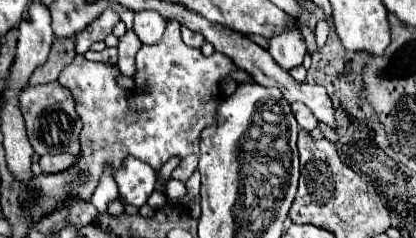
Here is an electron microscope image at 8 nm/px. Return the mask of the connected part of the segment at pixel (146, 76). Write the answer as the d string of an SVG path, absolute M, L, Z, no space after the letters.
M168 21L164 37L156 45L142 45L136 55L136 87L146 87L144 95L136 91L128 91L116 83L120 75L118 67L90 63L84 55L76 55L76 59L60 73L60 85L68 87L76 99L76 111L84 123L80 143L82 153L78 163L70 167L70 171L58 175L38 175L34 183L42 189L42 199L38 199L38 207L26 209L32 221L54 211L64 199L78 197L90 199L100 171L104 169L104 161L112 161L112 171L116 171L126 155L140 157L140 161L150 163L154 171L174 155L186 157L190 153L198 153L198 135L204 127L214 123L214 111L220 101L220 79L238 67L234 61L222 53L212 53L204 57L200 49L188 47L180 37L180 23Z

